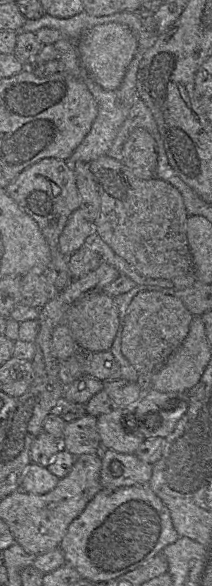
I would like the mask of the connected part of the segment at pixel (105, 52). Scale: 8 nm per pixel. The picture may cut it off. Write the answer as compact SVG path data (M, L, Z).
M109 22L87 30L77 41L76 47L82 66L89 76L103 89L117 89L138 49L138 39L127 26Z

